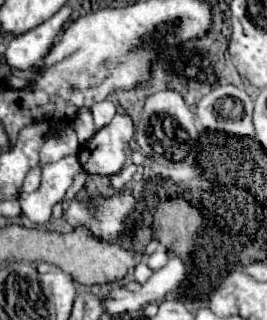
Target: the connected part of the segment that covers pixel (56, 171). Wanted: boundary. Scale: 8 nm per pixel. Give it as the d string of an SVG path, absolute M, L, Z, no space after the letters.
M67 156L53 164L45 164L41 188L33 194L21 194L19 198L23 214L33 222L45 224L51 218L53 206L63 202L65 192L79 170L81 170L81 164L75 156Z

